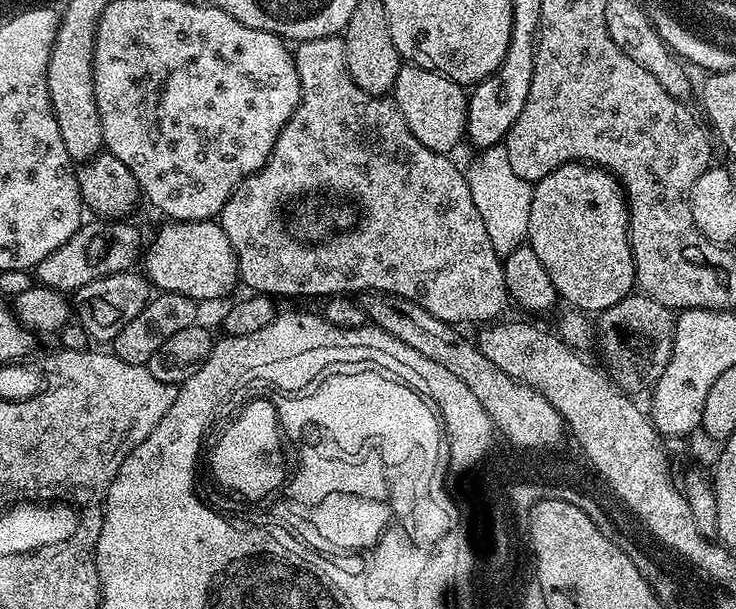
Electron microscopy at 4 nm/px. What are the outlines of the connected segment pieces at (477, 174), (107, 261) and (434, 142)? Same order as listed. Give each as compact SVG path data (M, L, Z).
M503 143L489 144L477 152L480 153L476 161L466 168L470 194L474 206L478 206L478 214L482 214L482 222L486 222L486 234L490 234L490 242L494 242L501 257L506 257L514 249L525 247L530 226L533 185L514 174Z
M85 222L81 224L80 229L74 234L74 238L70 238L70 242L62 242L62 246L58 246L58 250L54 250L54 254L50 254L46 258L42 258L42 262L36 265L34 275L37 276L39 283L45 288L56 288L59 292L65 294L75 293L76 289L86 286L90 282L94 282L98 278L106 278L110 274L118 274L119 272L127 272L135 269L136 259L141 259L142 244L140 248L140 232L134 225L128 224L132 222Z
M409 63L401 67L394 89L394 103L406 118L406 126L422 146L435 152L451 153L459 140L463 141L468 126L468 96L461 85L432 68Z

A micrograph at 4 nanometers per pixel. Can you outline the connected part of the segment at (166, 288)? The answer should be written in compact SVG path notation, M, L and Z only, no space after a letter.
M215 219L164 222L156 232L152 245L147 245L146 275L160 292L177 292L197 302L220 300L238 288L240 275L234 246L226 238L226 230Z

